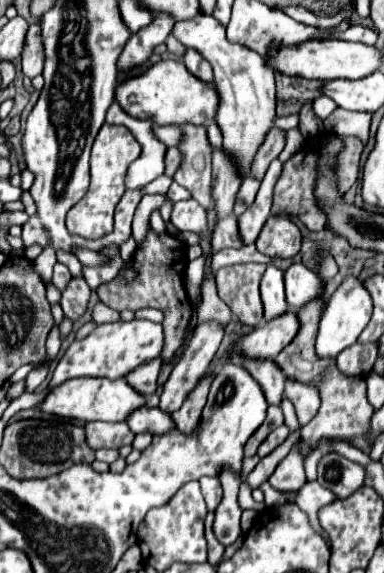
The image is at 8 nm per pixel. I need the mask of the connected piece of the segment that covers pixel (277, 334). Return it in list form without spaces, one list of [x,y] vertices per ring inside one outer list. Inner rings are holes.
[[[287,310],[285,314],[263,322],[251,334],[237,340],[233,352],[245,354],[249,358],[275,358],[299,332],[299,318],[297,312]]]

